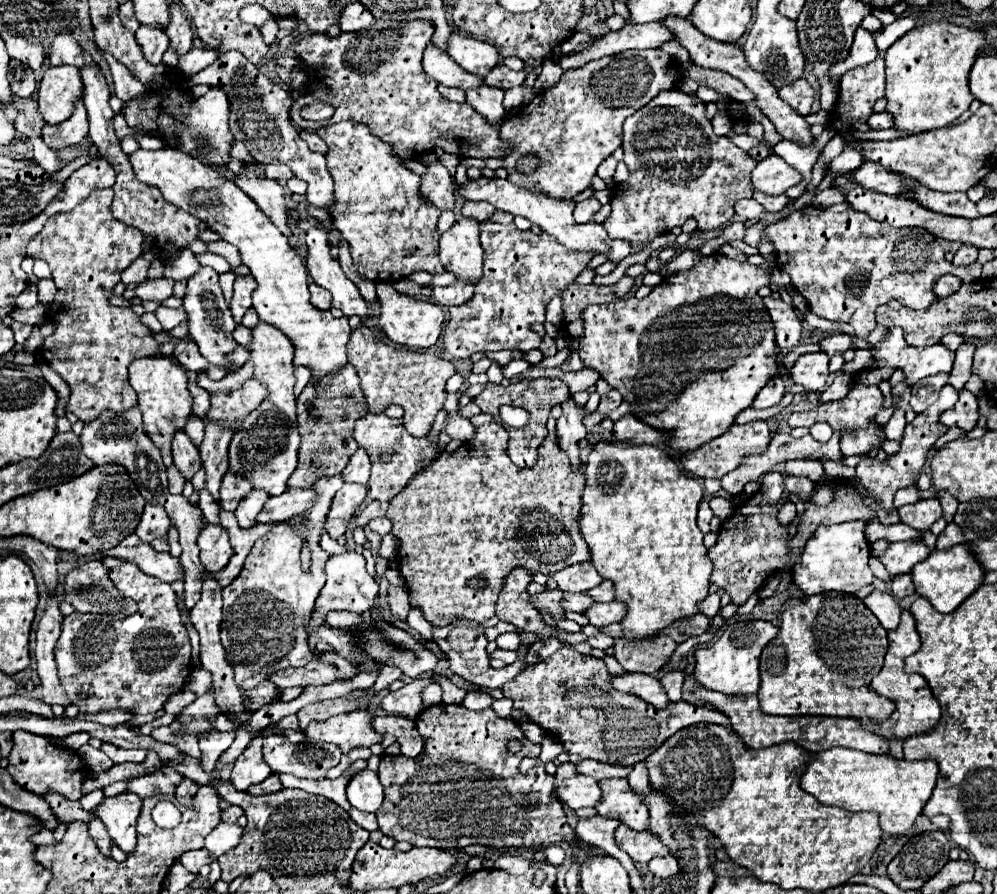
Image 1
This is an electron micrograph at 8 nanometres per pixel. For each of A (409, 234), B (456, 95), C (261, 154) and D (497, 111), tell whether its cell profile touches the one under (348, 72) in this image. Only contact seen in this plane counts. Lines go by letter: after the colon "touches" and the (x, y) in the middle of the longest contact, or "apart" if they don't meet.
A: touches (372, 134)
B: touches (447, 98)
C: touches (290, 117)
D: touches (481, 114)

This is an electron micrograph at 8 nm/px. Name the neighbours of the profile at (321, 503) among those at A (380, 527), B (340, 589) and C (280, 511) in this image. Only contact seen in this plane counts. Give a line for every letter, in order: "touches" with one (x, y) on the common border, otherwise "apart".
A: apart
B: touches (317, 596)
C: touches (313, 502)

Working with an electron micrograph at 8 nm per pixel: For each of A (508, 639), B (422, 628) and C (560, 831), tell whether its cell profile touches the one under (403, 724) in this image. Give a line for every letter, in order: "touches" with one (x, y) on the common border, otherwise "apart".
A: apart
B: apart
C: touches (419, 732)

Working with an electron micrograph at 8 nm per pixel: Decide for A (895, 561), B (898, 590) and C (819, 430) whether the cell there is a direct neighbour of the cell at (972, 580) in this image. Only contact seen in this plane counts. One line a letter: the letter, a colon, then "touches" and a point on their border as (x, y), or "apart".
A: touches (919, 562)
B: touches (911, 582)
C: apart

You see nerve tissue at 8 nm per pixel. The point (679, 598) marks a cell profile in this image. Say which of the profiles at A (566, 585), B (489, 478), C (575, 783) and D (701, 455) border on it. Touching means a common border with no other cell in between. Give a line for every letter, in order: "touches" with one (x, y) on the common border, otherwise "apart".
A: touches (596, 569)
B: touches (579, 515)
C: apart
D: touches (690, 474)

